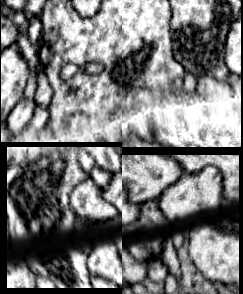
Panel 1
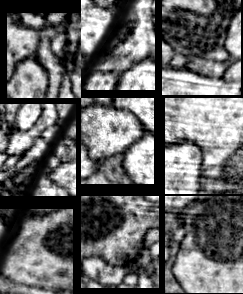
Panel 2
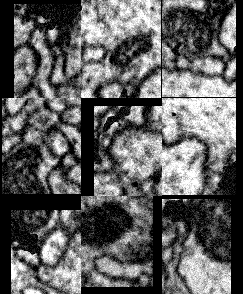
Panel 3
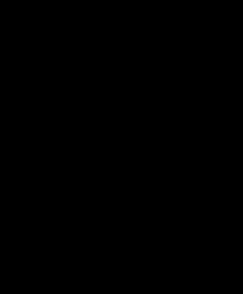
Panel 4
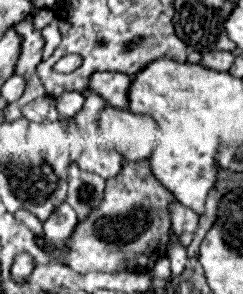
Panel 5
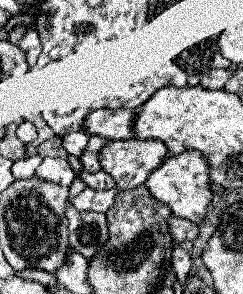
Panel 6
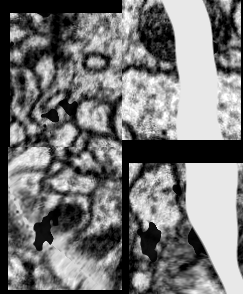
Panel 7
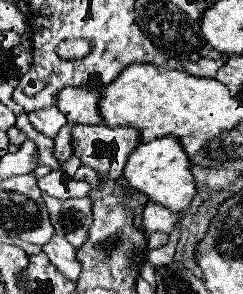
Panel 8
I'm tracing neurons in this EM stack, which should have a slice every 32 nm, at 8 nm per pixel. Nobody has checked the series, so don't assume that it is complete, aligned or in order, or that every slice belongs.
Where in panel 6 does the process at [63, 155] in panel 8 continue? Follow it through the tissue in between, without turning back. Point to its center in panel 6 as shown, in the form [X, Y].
[90, 161]

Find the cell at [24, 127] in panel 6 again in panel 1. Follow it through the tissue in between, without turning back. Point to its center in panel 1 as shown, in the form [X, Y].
[20, 116]

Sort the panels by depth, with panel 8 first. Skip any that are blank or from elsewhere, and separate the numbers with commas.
8, 7, 6, 5, 3, 2, 1

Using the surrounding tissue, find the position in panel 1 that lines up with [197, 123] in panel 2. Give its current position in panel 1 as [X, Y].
[219, 141]

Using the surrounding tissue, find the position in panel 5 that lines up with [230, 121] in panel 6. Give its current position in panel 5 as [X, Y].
[232, 109]

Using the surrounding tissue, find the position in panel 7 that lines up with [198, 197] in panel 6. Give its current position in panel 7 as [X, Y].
[168, 215]

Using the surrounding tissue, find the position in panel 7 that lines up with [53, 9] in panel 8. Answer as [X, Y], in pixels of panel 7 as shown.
[86, 21]

